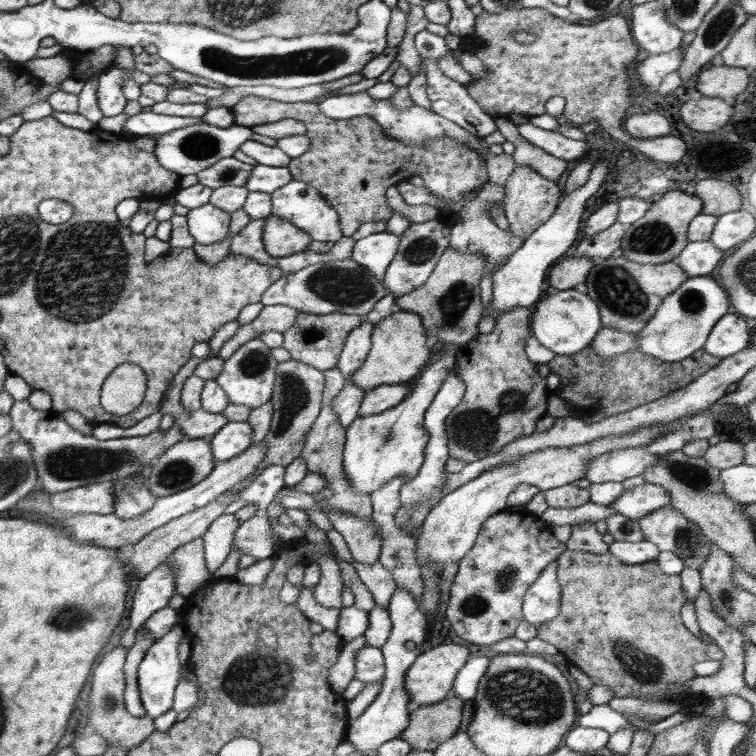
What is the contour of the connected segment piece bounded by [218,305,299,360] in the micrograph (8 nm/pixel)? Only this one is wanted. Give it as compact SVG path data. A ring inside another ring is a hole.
M284 305L264 306L258 316L250 322L250 324L240 325L238 332L221 346L218 350L218 356L224 360L232 356L240 345L248 342L249 338L258 339L268 330L276 330L283 333L288 330L296 322L297 311L295 308L290 308Z

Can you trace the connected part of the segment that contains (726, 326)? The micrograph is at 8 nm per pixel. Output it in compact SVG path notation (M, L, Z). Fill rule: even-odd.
M724 314L712 327L703 349L720 358L735 355L751 342L751 335L744 318L735 314Z

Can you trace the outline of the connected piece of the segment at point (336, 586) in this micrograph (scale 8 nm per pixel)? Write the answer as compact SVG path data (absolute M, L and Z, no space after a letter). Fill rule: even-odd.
M320 555L318 557L320 566L320 581L314 586L314 598L318 604L326 608L342 608L342 592L345 584L341 568L334 556Z

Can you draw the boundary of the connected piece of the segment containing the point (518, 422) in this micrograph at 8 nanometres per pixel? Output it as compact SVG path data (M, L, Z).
M520 306L499 312L496 326L490 334L478 334L468 344L458 348L456 369L466 384L466 394L462 402L446 416L446 432L448 432L449 455L465 460L468 463L480 460L488 454L502 451L515 438L526 436L535 431L538 420L547 412L550 390L546 386L546 378L541 377L536 364L528 359L524 346L526 339L533 334L530 326L530 310Z

